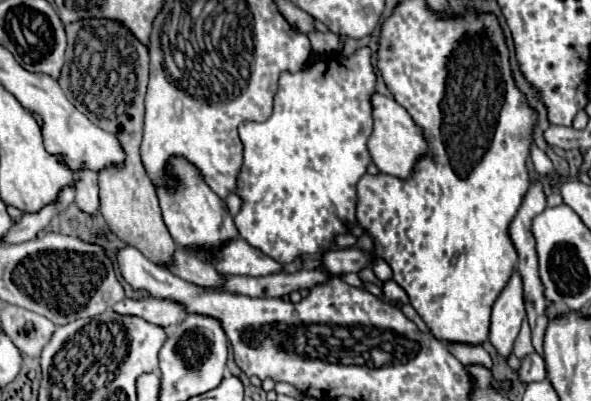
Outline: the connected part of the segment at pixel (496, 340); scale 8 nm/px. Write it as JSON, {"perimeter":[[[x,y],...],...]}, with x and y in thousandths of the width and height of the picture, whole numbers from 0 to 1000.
{"perimeter":[[[871,673],[834,758],[831,783],[831,828],[827,853],[841,868],[841,878],[858,893],[868,878],[868,848],[882,818],[888,793],[888,758],[885,758],[885,708],[882,688]]]}

